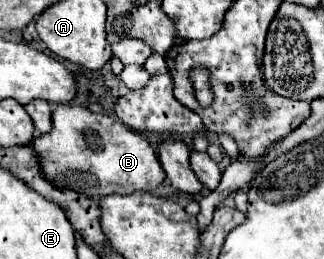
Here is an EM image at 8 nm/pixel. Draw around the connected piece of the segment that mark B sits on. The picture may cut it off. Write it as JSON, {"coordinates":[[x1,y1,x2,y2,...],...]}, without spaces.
{"coordinates":[[58,105,52,115,52,131,34,139,32,147,50,183,56,187,72,187,94,199,112,193,154,191,166,179,154,147,142,135,136,135,136,131,112,115,92,113,80,105]]}

